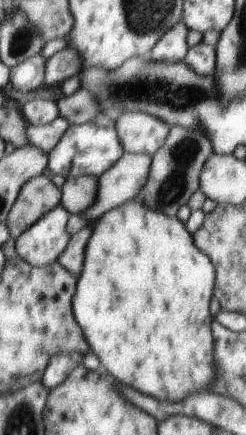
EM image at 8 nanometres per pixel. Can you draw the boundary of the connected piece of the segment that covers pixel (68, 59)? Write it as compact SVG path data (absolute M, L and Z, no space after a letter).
M68 45L59 53L49 58L47 66L46 84L56 86L64 84L70 78L78 76L84 68L84 58L74 46Z

